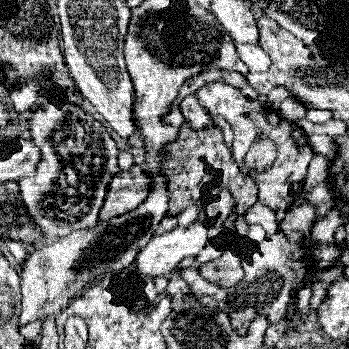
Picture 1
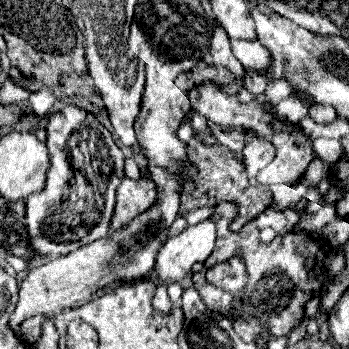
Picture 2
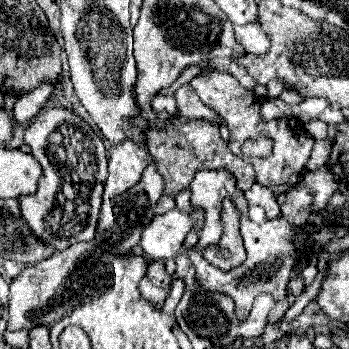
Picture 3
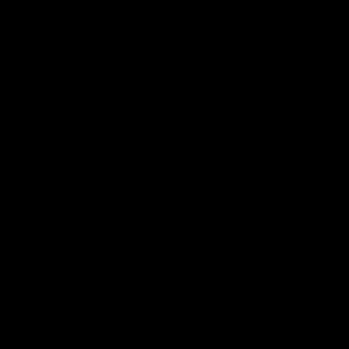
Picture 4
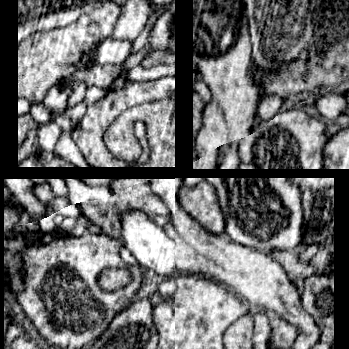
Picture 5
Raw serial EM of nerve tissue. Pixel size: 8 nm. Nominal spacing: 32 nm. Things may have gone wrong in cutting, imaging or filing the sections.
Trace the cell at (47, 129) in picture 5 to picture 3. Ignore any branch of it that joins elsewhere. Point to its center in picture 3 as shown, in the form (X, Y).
(318, 130)

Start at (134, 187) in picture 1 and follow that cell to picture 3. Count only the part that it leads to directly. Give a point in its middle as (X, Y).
(125, 165)

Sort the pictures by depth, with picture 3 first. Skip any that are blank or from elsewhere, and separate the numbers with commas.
3, 1, 2, 5

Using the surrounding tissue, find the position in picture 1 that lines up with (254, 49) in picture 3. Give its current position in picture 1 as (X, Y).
(253, 63)

